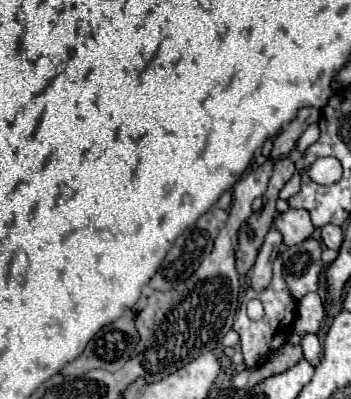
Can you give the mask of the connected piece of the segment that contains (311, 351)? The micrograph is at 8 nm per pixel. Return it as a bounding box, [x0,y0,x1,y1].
[301,335,321,367]

